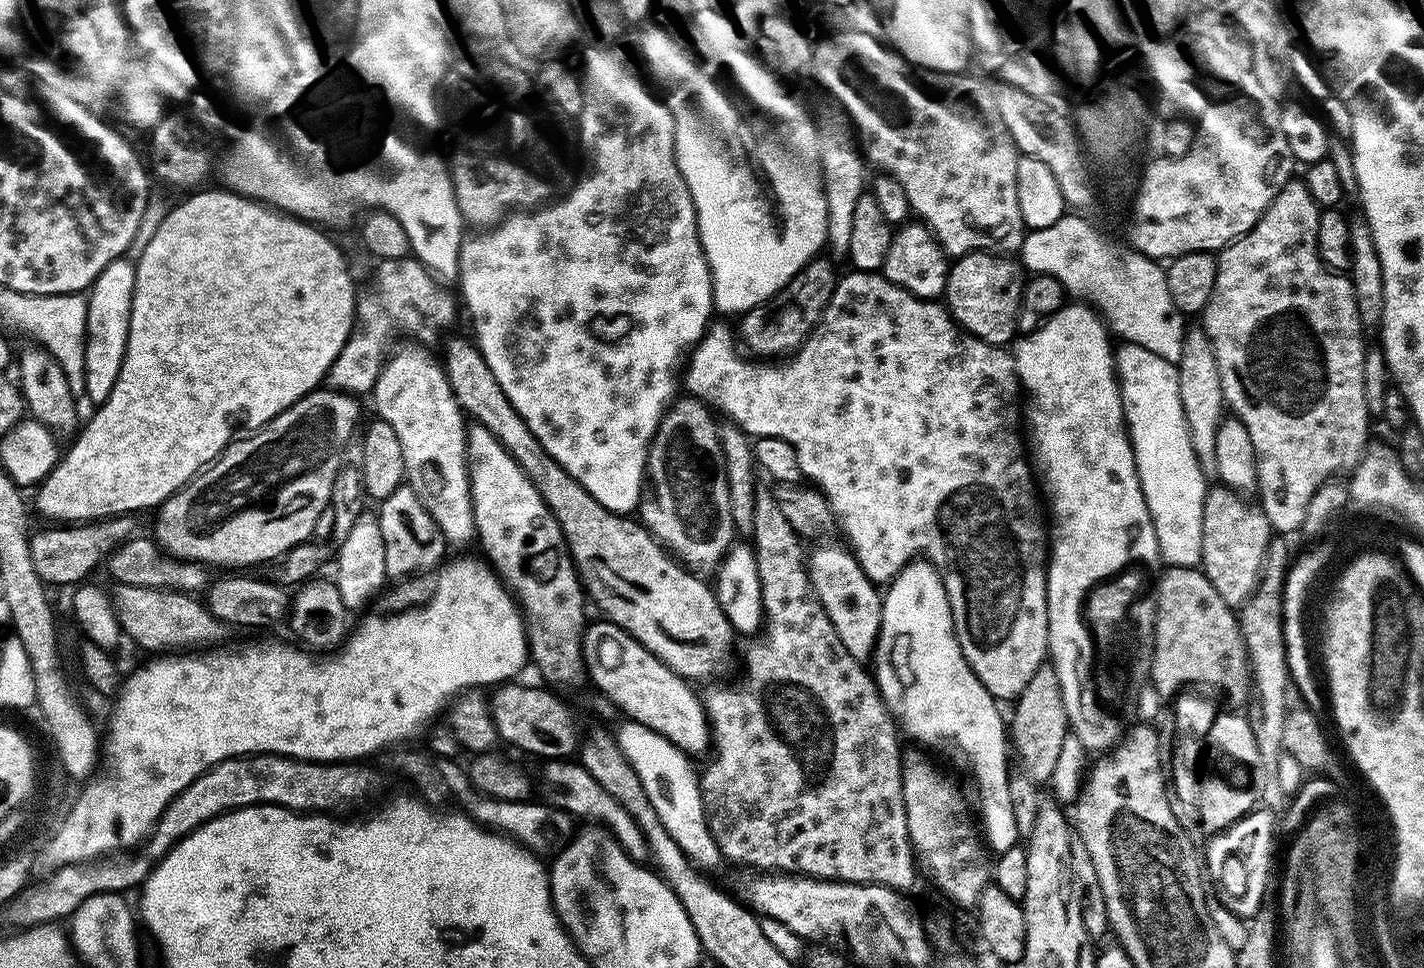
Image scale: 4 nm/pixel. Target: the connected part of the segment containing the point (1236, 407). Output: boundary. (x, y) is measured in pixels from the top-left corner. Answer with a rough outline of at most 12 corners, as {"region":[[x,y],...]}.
{"region":[[1289,180],[1202,311],[1280,534],[1370,443],[1366,332]]}

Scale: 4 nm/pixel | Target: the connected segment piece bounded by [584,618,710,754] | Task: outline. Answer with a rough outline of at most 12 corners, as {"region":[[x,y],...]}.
{"region":[[600,618],[584,629],[595,691],[686,754],[709,751],[704,701]]}

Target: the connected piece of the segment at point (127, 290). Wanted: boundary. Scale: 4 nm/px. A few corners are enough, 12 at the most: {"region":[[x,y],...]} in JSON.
{"region":[[115,260],[86,296],[84,396],[122,370],[136,266]]}

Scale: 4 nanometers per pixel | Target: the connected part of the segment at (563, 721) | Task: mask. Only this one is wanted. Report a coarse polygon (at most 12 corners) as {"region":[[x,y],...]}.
{"region":[[547,687],[491,693],[497,737],[543,758],[577,751],[576,720]]}

